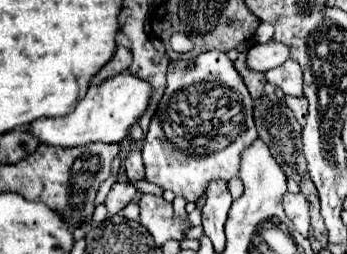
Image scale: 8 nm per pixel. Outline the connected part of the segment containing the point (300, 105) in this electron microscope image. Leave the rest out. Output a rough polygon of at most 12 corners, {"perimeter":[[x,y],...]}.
{"perimeter":[[289,97],[285,103],[293,109],[295,117],[303,125],[307,117],[305,97]]}

